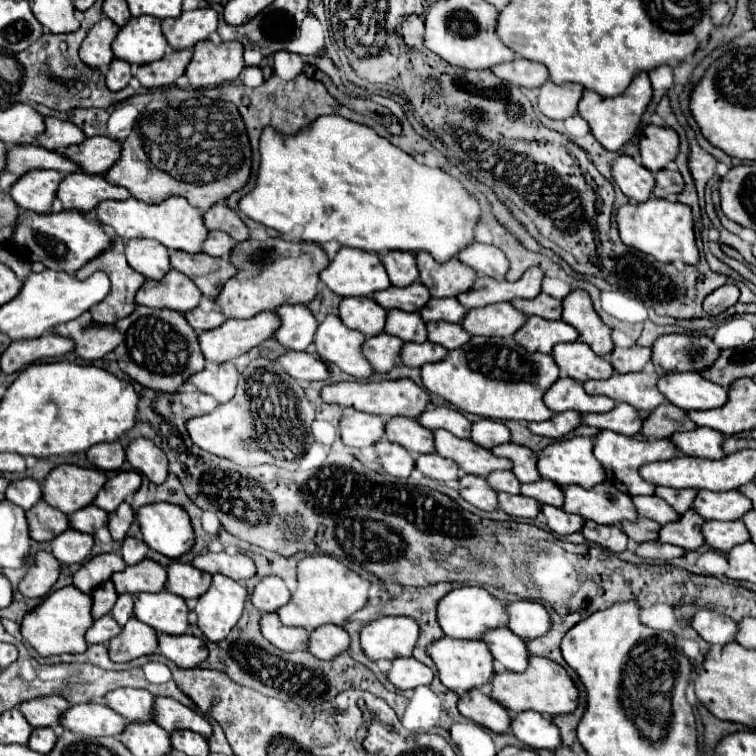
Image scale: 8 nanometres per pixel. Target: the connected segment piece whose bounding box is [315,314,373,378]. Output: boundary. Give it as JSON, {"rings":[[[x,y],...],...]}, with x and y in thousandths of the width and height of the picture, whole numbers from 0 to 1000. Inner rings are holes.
{"rings":[[[433,415],[417,439],[419,468],[470,500],[488,500],[493,492],[491,481],[478,468],[480,450],[483,444],[478,439],[456,434],[443,415]]]}

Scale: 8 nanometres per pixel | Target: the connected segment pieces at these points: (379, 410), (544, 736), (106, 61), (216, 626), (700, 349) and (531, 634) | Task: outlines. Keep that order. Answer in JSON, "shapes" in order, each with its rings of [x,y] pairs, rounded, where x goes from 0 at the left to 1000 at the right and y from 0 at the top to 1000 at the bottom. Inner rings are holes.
{"shapes":[[[[504,503],[504,505],[446,505],[433,508],[425,516],[425,526],[430,532],[443,532],[448,537],[464,537],[475,545],[499,548],[507,553],[520,550],[536,550],[536,553],[552,553],[567,534],[567,521],[554,513],[546,503]]],[[[687,942],[679,944],[676,955],[676,968],[697,987],[713,992],[734,992],[739,989],[739,963],[729,950],[721,950],[713,942]]],[[[134,24],[110,53],[104,63],[104,77],[120,90],[142,90],[152,77],[147,66],[147,56],[152,53],[155,42],[157,42],[157,34],[152,34],[149,26]]],[[[295,759],[282,762],[279,778],[261,794],[261,817],[266,836],[279,847],[295,847],[316,823],[327,794],[327,778]]],[[[880,442],[872,444],[864,455],[861,479],[869,484],[869,492],[925,492],[943,481],[951,471],[951,460],[935,444],[906,444],[906,442]]],[[[708,794],[671,796],[671,810],[673,810],[673,831],[692,847],[716,844],[729,831],[729,815],[716,796]]]]}

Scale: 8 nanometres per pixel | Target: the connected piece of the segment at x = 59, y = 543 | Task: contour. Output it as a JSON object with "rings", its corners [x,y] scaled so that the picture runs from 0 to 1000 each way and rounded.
{"rings":[[[91,698],[67,714],[67,725],[81,746],[110,746],[120,735],[123,717],[120,706]]]}

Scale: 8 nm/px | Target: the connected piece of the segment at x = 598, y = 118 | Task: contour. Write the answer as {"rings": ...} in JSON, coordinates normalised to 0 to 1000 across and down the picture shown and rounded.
{"rings":[[[848,95],[845,101],[837,103],[829,122],[824,122],[821,127],[813,127],[813,130],[795,130],[792,124],[774,119],[771,132],[766,135],[766,151],[776,159],[776,164],[782,167],[782,177],[790,183],[790,188],[798,196],[821,198],[821,193],[835,188],[835,183],[845,175],[848,156],[851,156],[861,130],[864,130],[864,116],[861,116],[858,101],[856,101],[856,95]]]}

